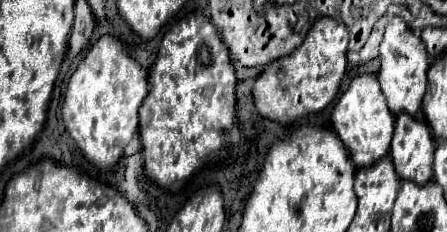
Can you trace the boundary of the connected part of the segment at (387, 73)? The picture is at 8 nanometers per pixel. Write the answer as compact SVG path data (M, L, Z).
M393 17L393 21L385 29L385 37L381 43L381 69L377 73L391 113L407 113L415 117L421 111L421 101L427 91L427 71L429 53L423 47L421 37L401 17Z

